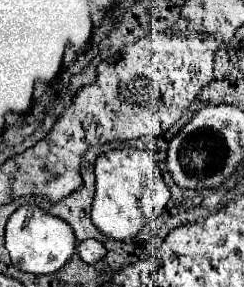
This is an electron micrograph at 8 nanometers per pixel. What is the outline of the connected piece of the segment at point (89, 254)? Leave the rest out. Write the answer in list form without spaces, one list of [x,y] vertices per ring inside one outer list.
[[[84,239],[84,241],[80,241],[78,247],[76,247],[76,251],[82,257],[82,261],[86,261],[86,263],[100,261],[106,255],[104,243],[98,241],[98,239]]]

